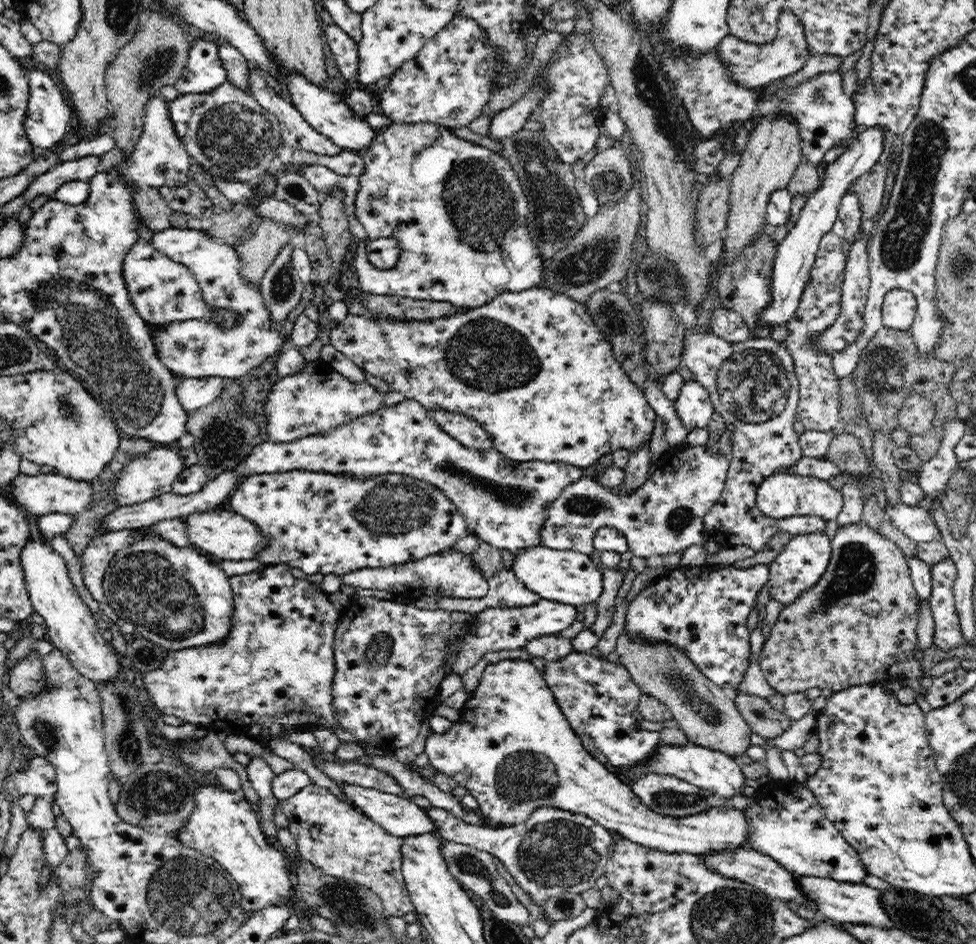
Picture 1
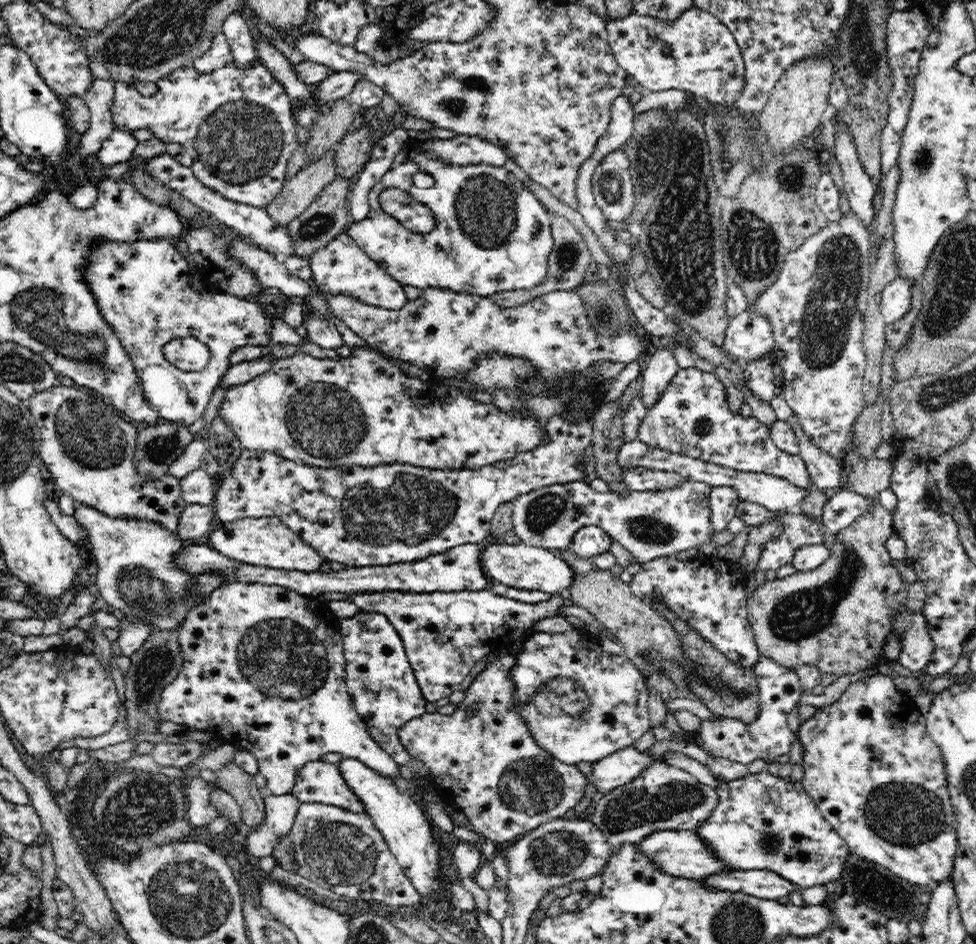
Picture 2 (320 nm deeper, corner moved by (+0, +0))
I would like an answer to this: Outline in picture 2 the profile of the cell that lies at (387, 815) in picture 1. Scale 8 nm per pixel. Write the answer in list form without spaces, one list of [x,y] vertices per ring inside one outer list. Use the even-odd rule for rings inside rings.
[[[321,760],[310,762],[298,774],[292,790],[300,803],[330,804],[355,813],[364,813],[365,805],[346,784],[336,764]]]

